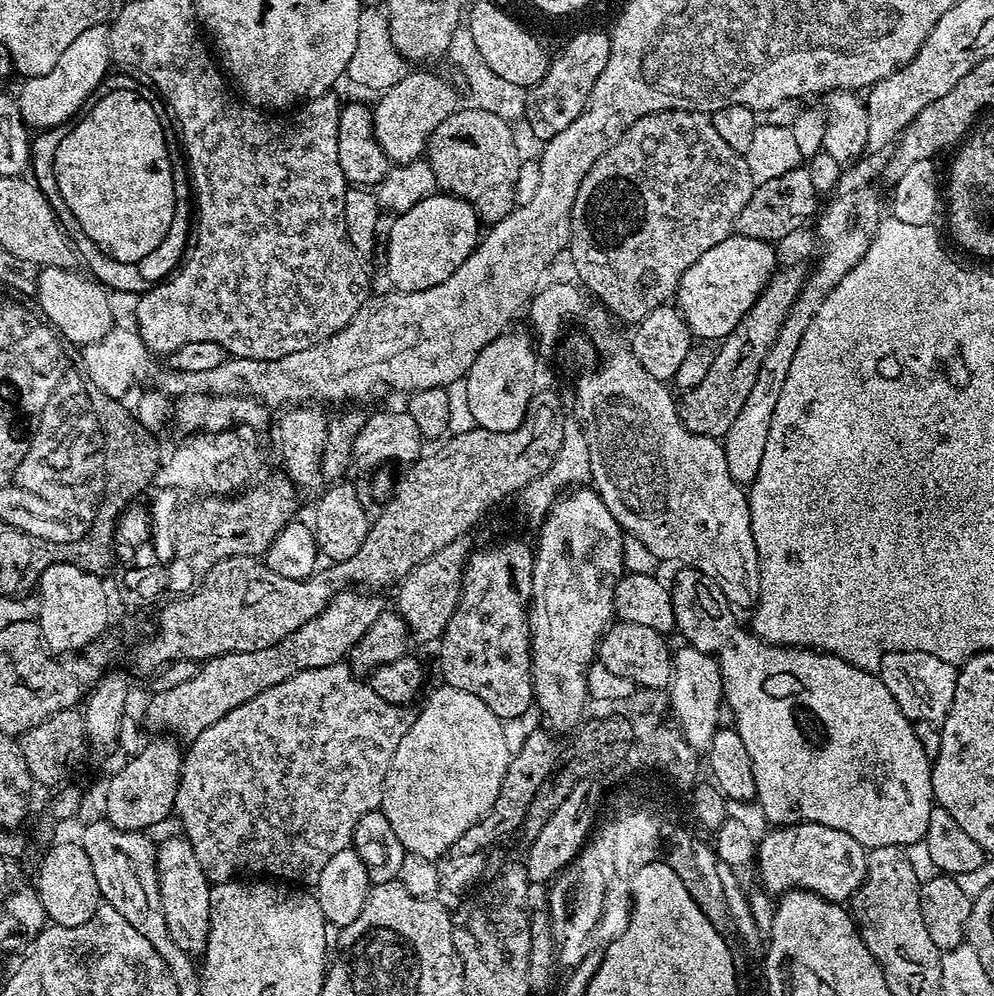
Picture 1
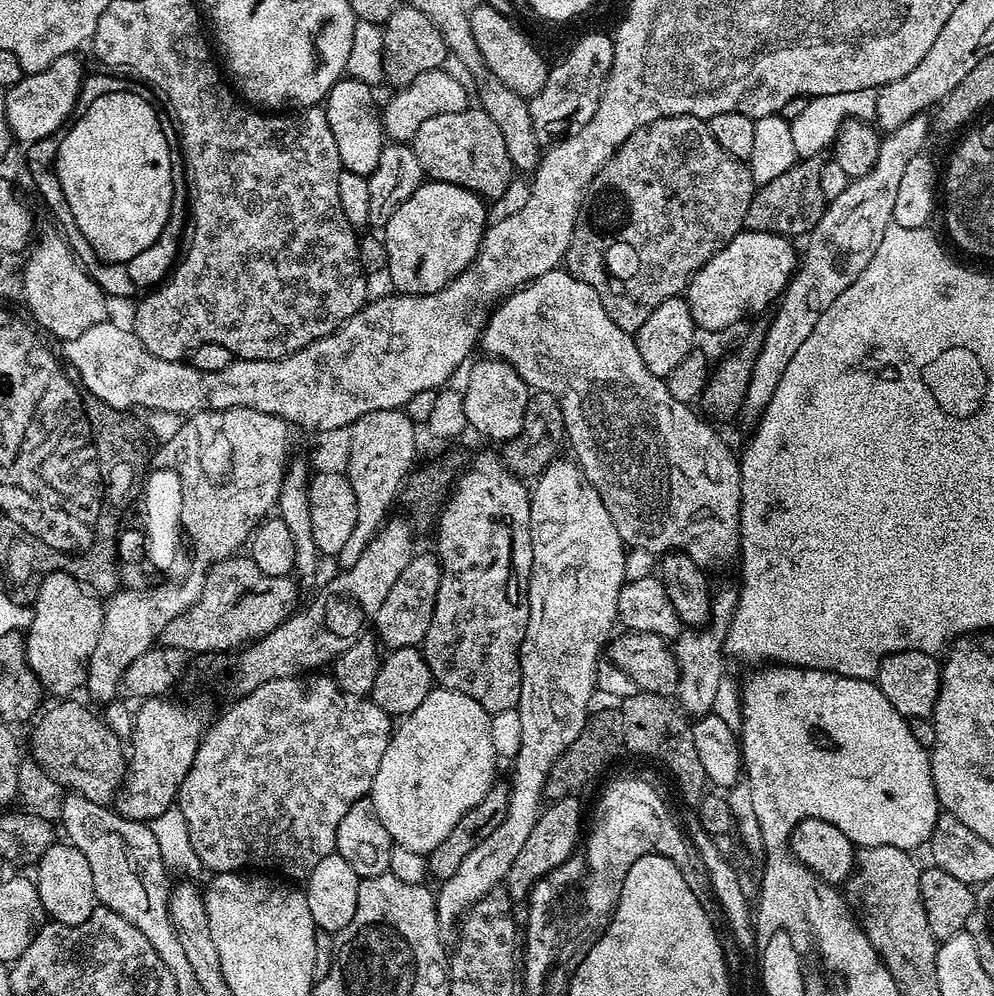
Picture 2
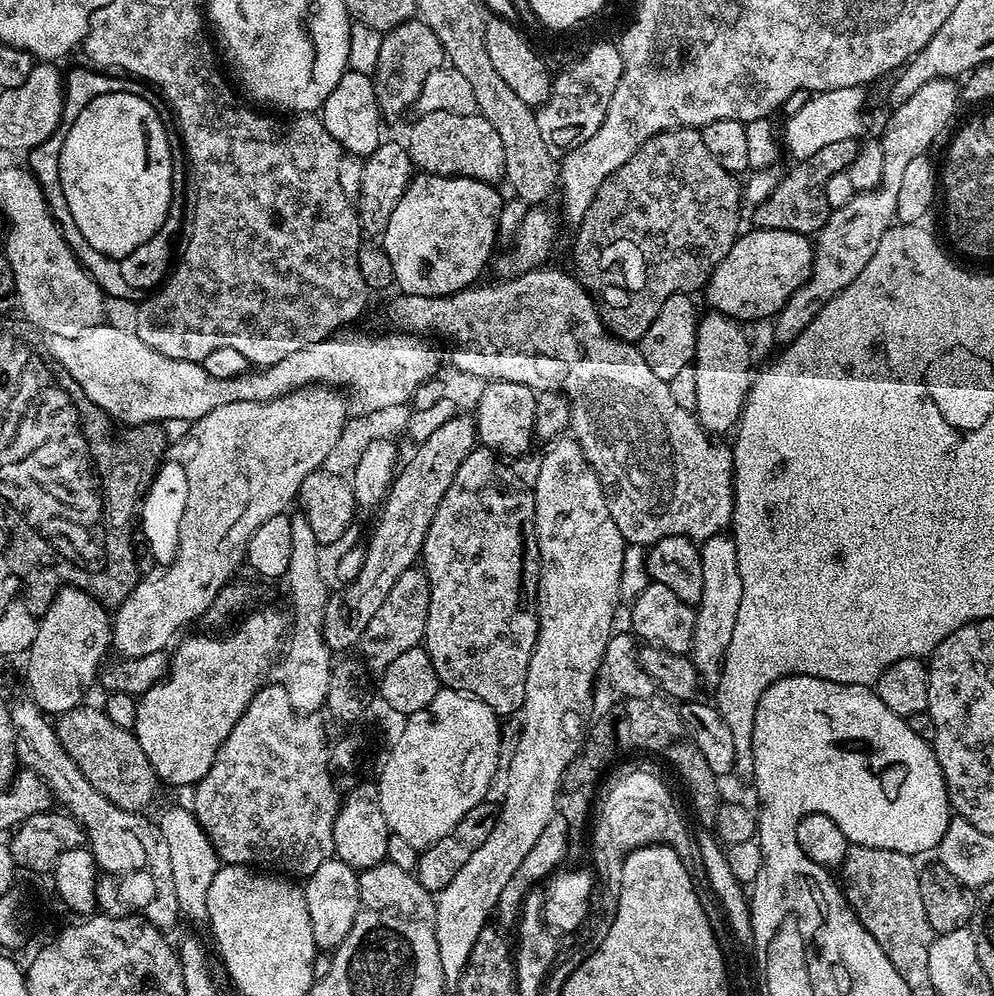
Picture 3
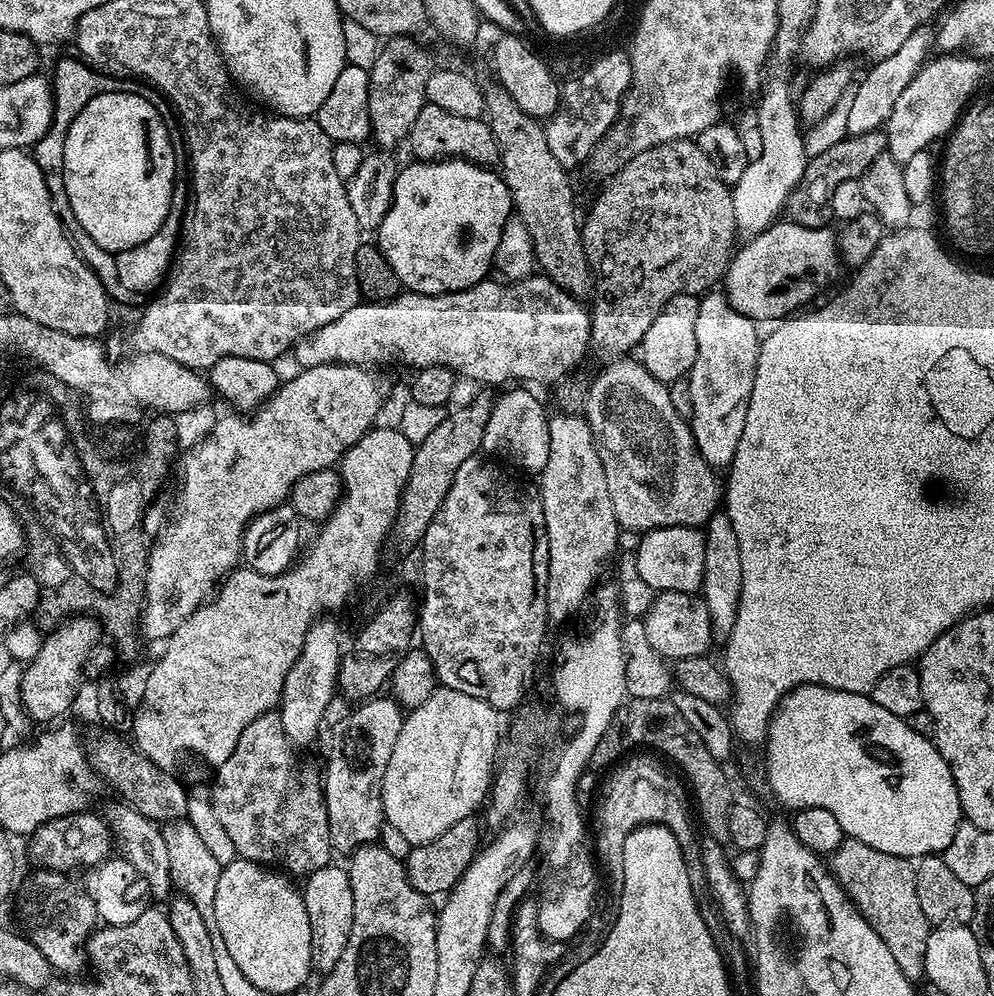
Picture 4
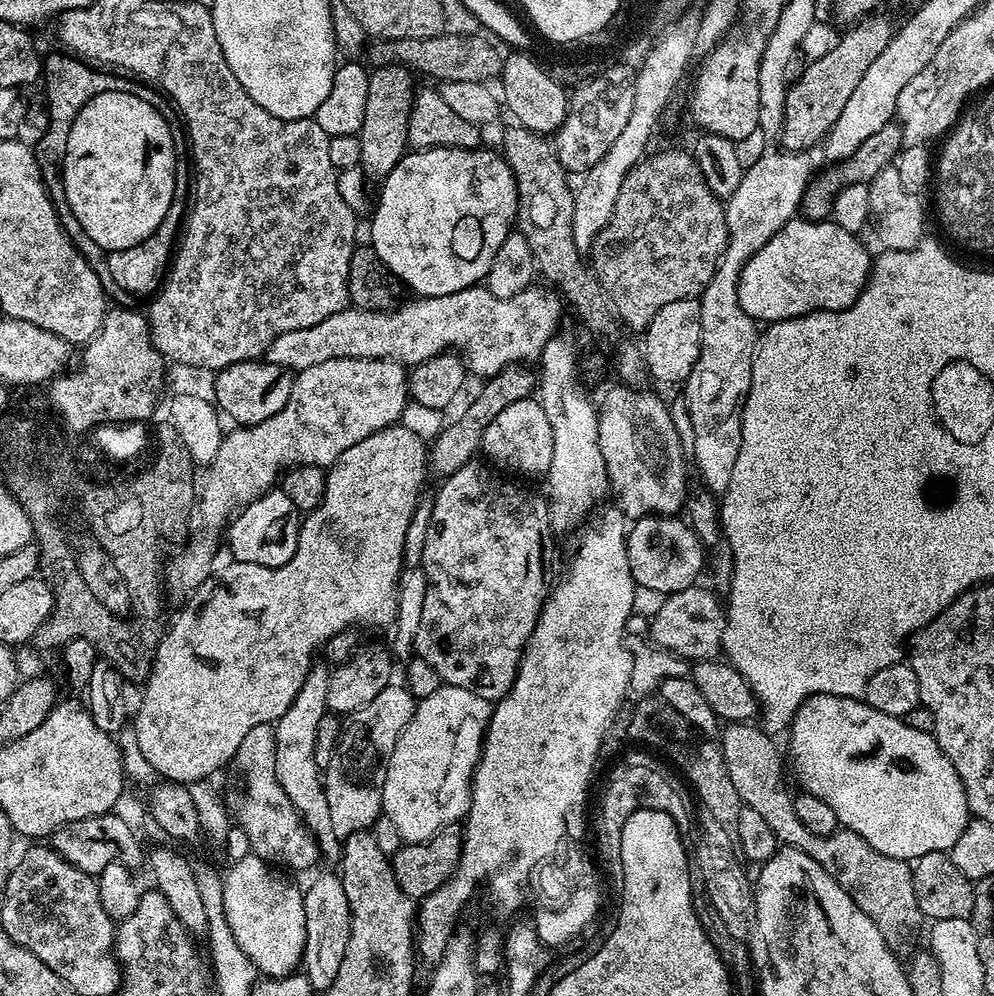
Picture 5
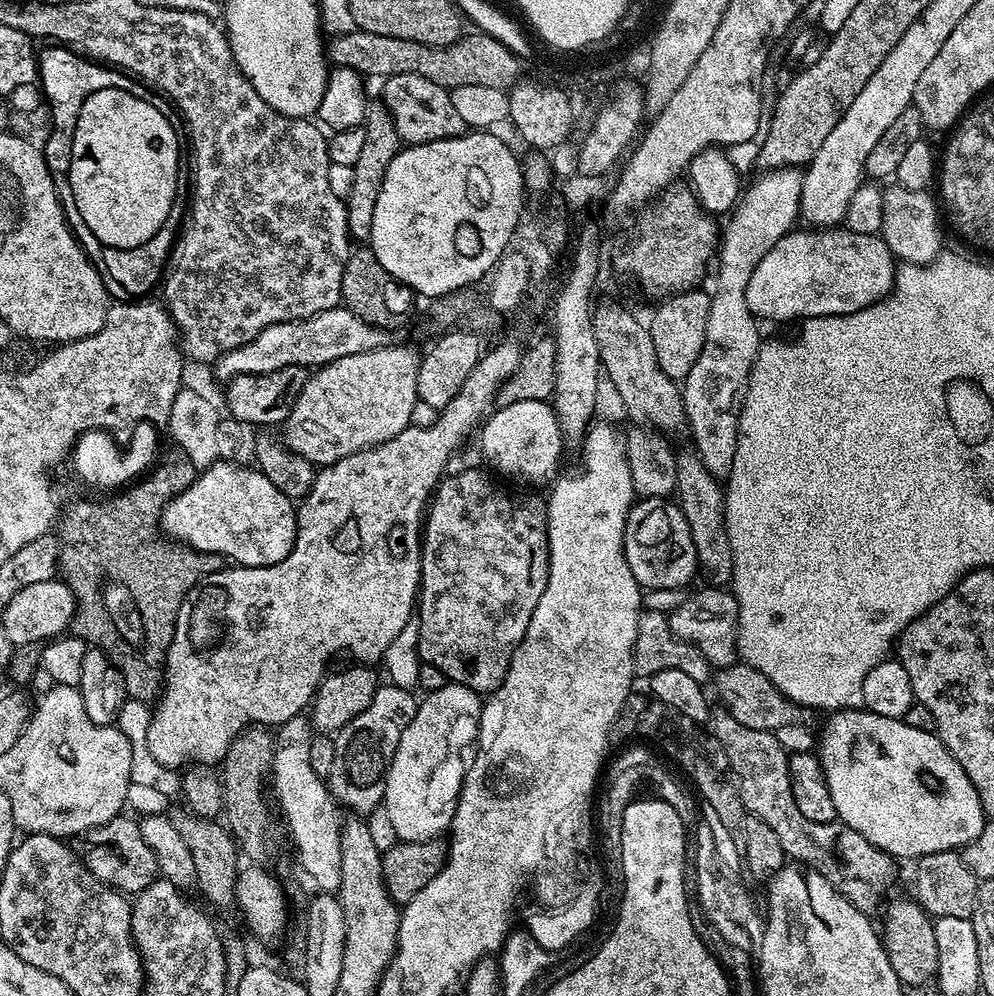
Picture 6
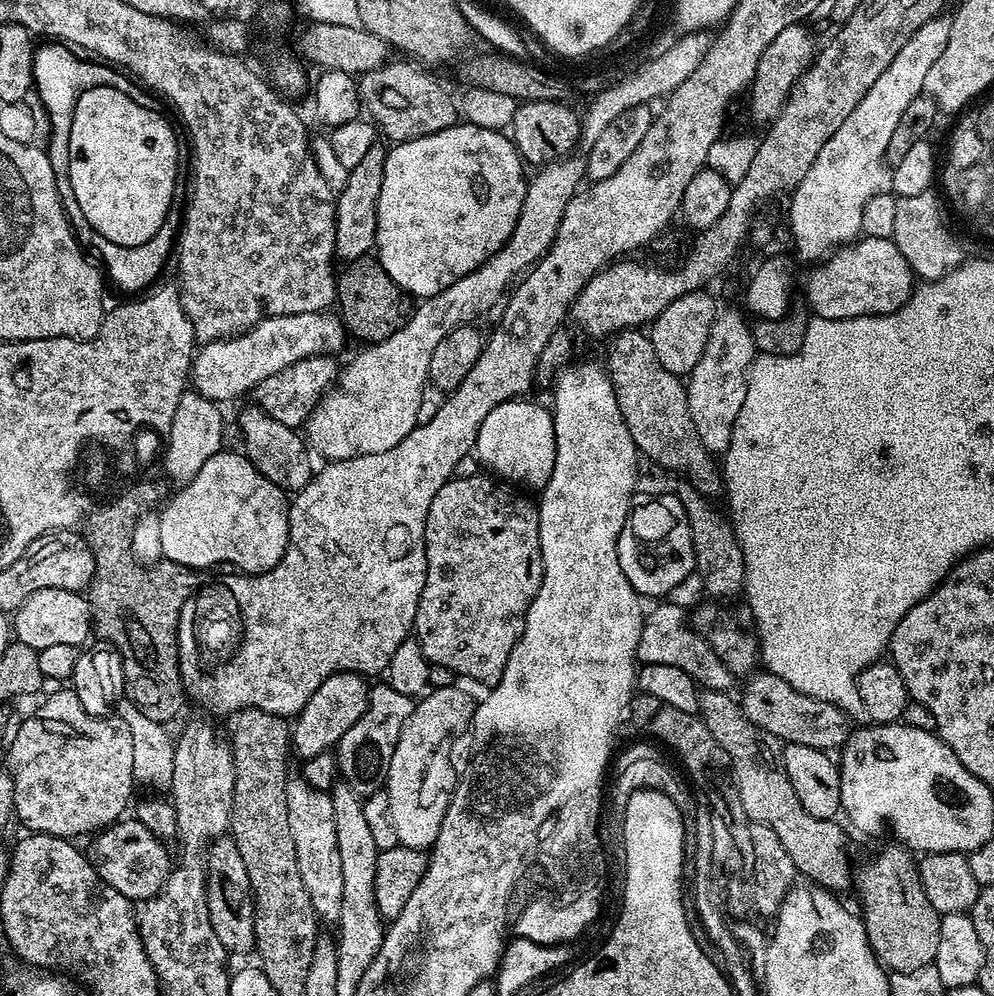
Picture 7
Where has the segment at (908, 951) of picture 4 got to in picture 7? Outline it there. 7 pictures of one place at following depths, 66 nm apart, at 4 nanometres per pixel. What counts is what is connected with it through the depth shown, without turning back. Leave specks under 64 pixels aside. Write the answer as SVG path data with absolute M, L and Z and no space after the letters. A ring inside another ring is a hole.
M701 691L699 715L706 730L714 734L718 746L722 746L722 750L726 750L732 759L732 777L736 780L738 798L749 821L770 826L770 830L778 834L801 877L833 894L840 894L843 888L851 889L854 884L854 864L852 868L848 861L844 832L836 820L810 818L810 814L802 810L802 802L798 802L798 794L794 794L794 786L790 786L784 773L781 741L754 726L754 722L750 722L750 718L746 718L740 709L737 697L728 692Z

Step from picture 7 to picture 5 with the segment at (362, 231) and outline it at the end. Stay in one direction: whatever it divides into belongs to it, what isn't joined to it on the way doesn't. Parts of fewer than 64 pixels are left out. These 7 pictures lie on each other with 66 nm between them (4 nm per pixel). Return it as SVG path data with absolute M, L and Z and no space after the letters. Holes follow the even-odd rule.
M387 64L381 68L373 67L371 69L368 77L368 93L366 94L366 118L358 133L362 148L359 167L363 168L364 175L369 181L383 182L390 174L390 170L394 170L394 166L398 166L398 162L403 158L404 153L409 151L408 119L412 113L412 101L414 99L412 79L414 79L412 69L405 68L403 64Z

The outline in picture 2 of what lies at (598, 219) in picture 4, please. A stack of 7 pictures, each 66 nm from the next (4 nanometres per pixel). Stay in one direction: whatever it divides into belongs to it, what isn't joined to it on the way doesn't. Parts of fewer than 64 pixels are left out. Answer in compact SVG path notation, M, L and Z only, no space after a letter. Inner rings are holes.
M671 116L658 122L650 122L645 128L639 128L634 134L630 134L626 142L622 142L618 151L605 162L602 170L598 170L598 174L594 174L594 178L584 189L584 197L574 222L574 234L568 247L566 271L574 278L586 282L586 286L594 286L594 290L598 290L602 306L606 306L606 314L610 314L610 318L618 322L622 330L635 334L642 326L642 322L646 322L646 318L650 318L650 314L654 314L654 310L658 310L658 306L666 302L666 298L681 295L692 281L694 273L706 262L710 262L710 258L718 254L722 246L726 246L740 233L744 228L746 210L750 210L753 191L752 172L748 169L747 163L735 160L733 156L726 154L726 150L722 150L722 146L718 146L714 134L710 134L705 121L698 119L697 116Z

